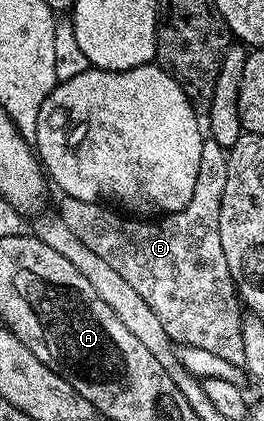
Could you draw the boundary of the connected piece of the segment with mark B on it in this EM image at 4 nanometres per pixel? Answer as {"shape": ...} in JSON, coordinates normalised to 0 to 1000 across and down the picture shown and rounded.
{"shape":[[[788,328],[777,330],[765,347],[765,385],[750,394],[750,432],[735,442],[735,470],[720,470],[712,487],[682,504],[602,515],[580,527],[561,518],[489,518],[481,511],[458,508],[451,501],[428,499],[379,480],[345,485],[311,470],[265,470],[261,466],[231,463],[223,468],[227,494],[220,494],[220,508],[235,518],[235,527],[250,527],[250,537],[265,537],[265,546],[280,546],[280,556],[295,556],[295,565],[311,565],[311,575],[326,575],[326,584],[341,584],[341,594],[356,594],[356,603],[371,603],[398,622],[417,622],[417,632],[432,632],[432,641],[447,641],[447,651],[462,651],[462,660],[477,660],[477,670],[492,670],[492,679],[508,679],[508,689],[523,689],[523,698],[538,698],[553,727],[568,727],[568,736],[583,736],[583,746],[598,746],[598,755],[614,755],[614,774],[629,774],[629,793],[652,810],[682,822],[761,824],[765,831],[826,841],[830,850],[848,850],[860,860],[920,867],[917,715],[894,691],[894,675],[879,665],[871,632],[856,632],[856,603],[841,603],[841,556],[826,546],[826,508],[841,499],[841,458],[856,454],[860,401],[864,361],[841,347],[826,347],[826,337]]]}

